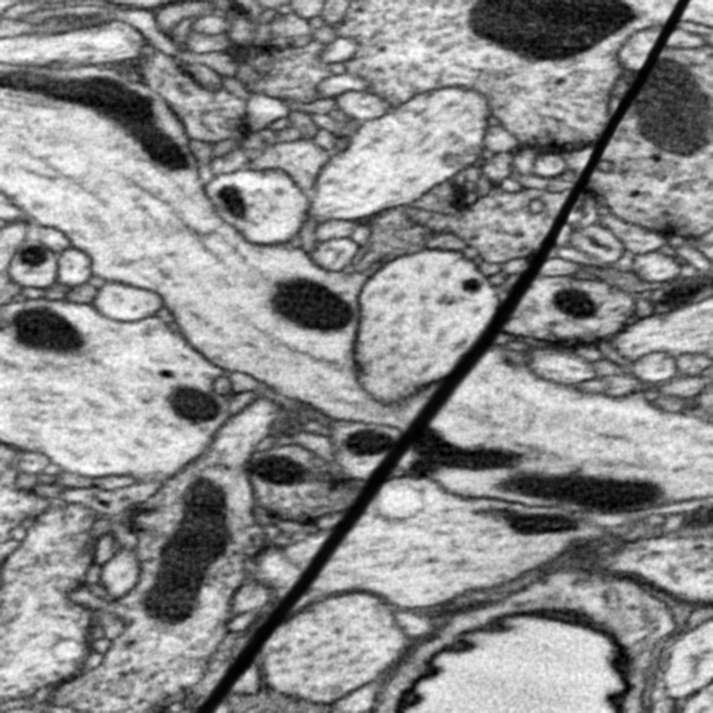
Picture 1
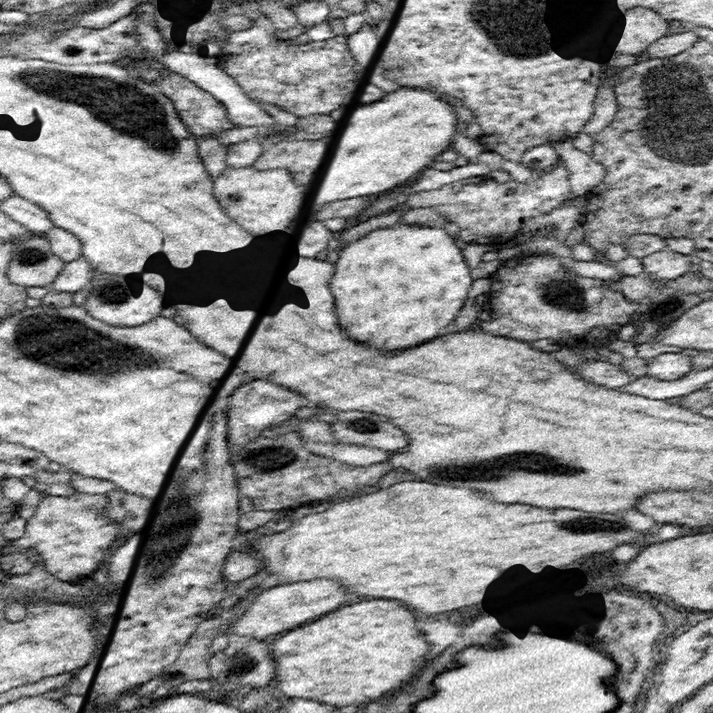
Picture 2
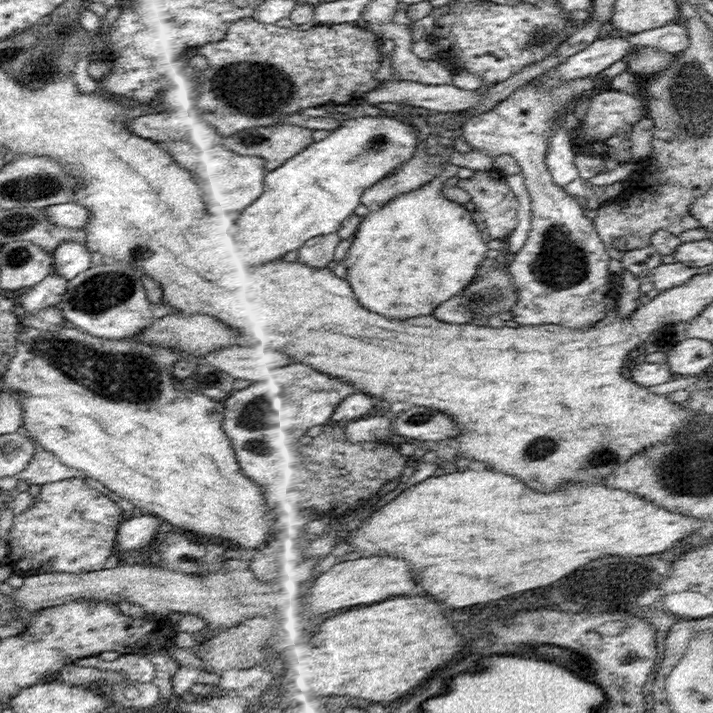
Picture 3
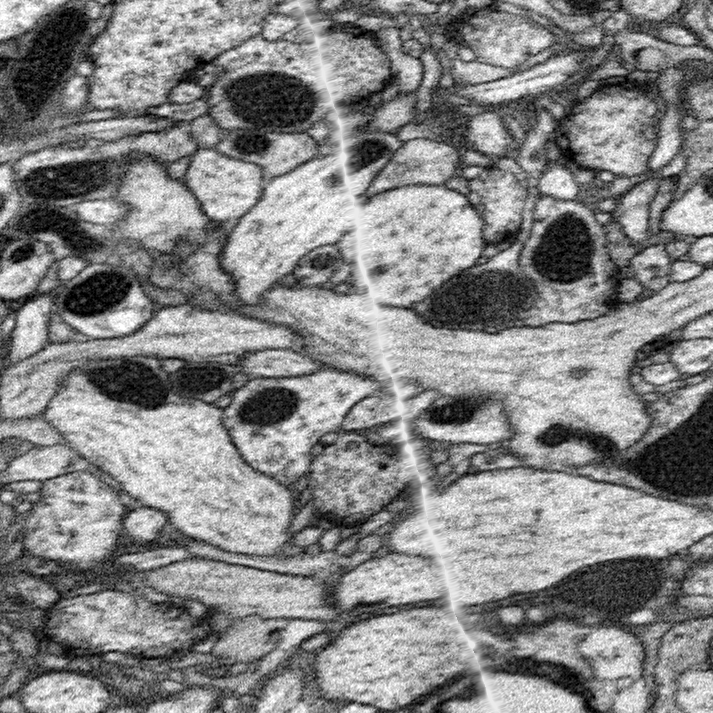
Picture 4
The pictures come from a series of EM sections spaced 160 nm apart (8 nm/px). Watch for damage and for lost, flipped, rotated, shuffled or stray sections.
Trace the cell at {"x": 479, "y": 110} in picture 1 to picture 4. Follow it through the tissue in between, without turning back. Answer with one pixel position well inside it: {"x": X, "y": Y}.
{"x": 312, "y": 207}

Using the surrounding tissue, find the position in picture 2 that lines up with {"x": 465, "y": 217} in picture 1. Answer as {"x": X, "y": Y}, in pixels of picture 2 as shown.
{"x": 441, "y": 204}

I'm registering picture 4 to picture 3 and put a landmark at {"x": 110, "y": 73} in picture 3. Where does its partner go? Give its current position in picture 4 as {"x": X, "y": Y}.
{"x": 110, "y": 72}

